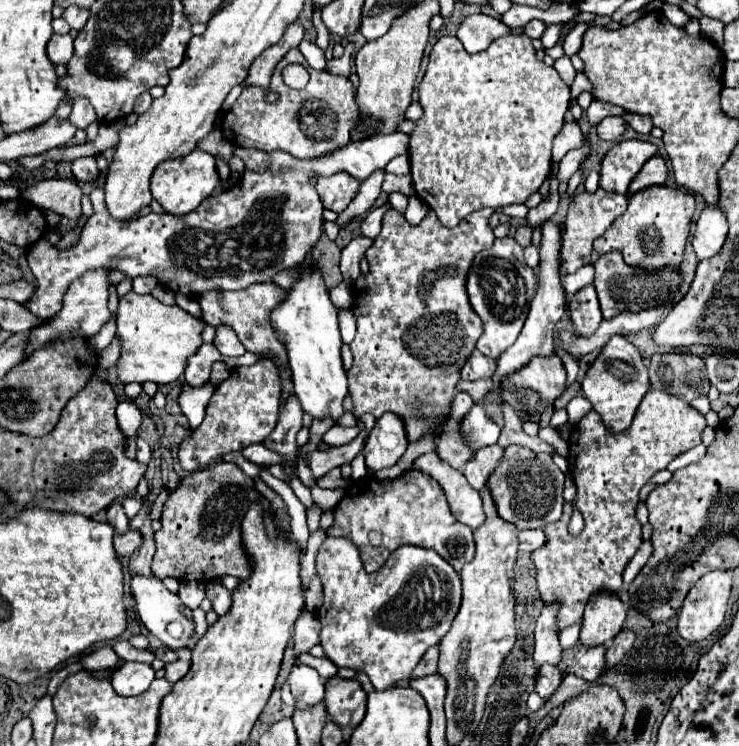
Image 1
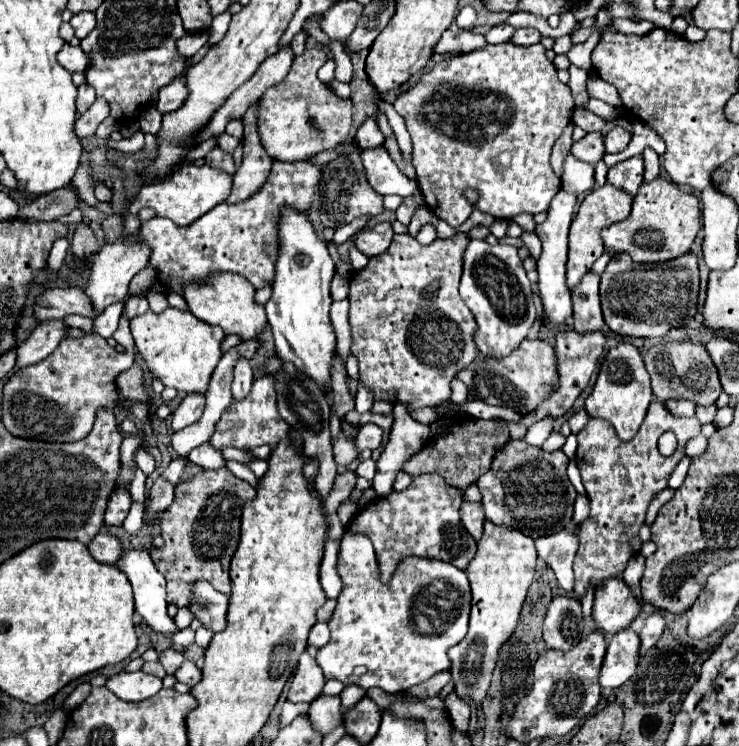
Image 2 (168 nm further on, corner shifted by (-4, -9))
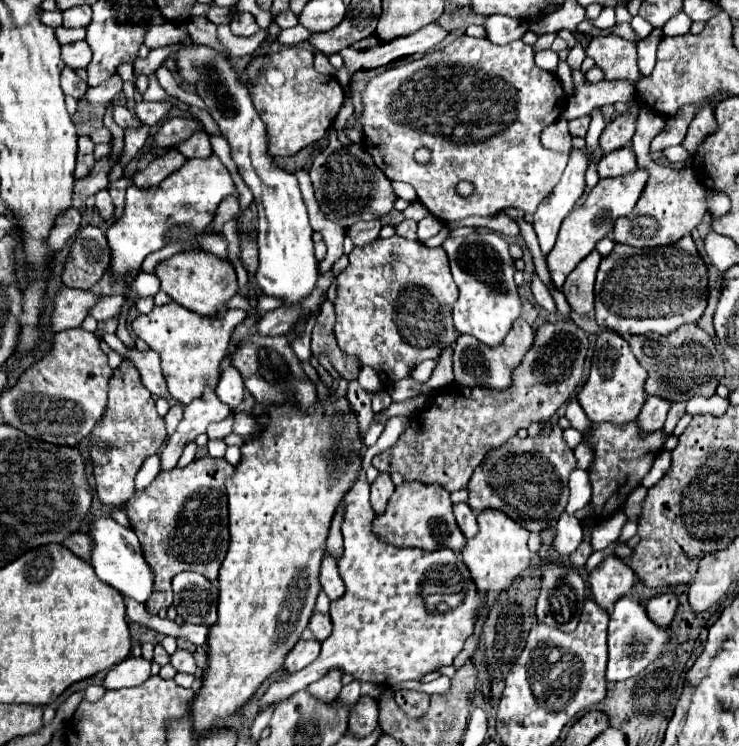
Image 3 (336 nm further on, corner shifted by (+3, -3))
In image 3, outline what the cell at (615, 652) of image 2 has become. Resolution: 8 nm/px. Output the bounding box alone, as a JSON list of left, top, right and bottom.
[606,596,671,682]

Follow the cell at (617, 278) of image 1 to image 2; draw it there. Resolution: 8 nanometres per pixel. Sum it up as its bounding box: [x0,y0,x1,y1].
[600,254,698,336]

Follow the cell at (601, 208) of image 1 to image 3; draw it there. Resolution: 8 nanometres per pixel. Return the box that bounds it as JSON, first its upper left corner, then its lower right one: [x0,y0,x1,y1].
[545,168,649,290]

